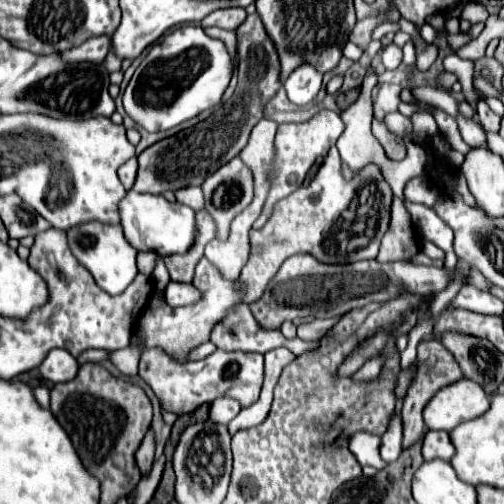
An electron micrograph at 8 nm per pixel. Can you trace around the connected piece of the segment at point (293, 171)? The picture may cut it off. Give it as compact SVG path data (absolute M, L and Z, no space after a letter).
M322 109L318 111L312 119L304 121L304 123L284 123L278 127L276 133L276 159L272 163L272 175L270 175L270 191L268 191L268 199L264 205L268 205L266 209L272 211L274 203L288 197L292 191L296 191L306 173L310 171L310 167L314 165L316 157L325 157L330 151L332 145L336 145L336 139L342 135L344 131L344 123L340 119L338 111L330 111L330 109Z

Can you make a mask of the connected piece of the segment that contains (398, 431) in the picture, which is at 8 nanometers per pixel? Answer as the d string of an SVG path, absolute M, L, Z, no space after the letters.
M392 417L388 423L388 431L382 435L380 441L380 455L386 463L392 463L402 453L402 421L398 417Z

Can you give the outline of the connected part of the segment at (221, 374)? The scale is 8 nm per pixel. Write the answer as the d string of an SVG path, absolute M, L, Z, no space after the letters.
M156 347L144 351L144 355L140 357L138 375L152 387L152 391L160 399L160 407L176 415L192 413L196 407L212 403L218 397L232 397L240 401L242 407L250 407L260 395L264 379L264 357L260 353L218 349L200 361L176 363L176 359L168 359L168 355L164 355L160 347Z

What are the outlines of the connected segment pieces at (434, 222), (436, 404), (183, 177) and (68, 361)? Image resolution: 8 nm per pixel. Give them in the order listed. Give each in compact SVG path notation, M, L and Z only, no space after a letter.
M406 203L412 221L416 225L416 229L420 229L420 235L428 241L432 241L436 247L446 251L446 269L452 269L458 263L458 257L452 251L452 229L430 209L430 207L420 207L414 203Z
M460 379L442 387L424 407L424 423L428 429L452 431L456 425L482 415L490 407L490 397L484 389L470 381Z
M248 15L246 21L238 27L238 85L234 95L222 103L212 115L194 127L188 127L172 137L166 137L138 155L138 177L134 189L138 193L160 195L164 191L178 191L192 185L202 185L208 175L218 171L224 163L234 159L242 147L248 143L252 127L264 117L266 103L282 87L280 81L280 61L274 49L272 39L260 23L260 15Z
M52 349L42 361L40 373L52 383L72 381L78 373L78 361L66 349Z

